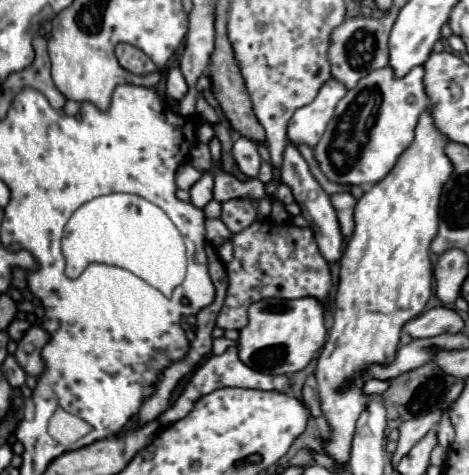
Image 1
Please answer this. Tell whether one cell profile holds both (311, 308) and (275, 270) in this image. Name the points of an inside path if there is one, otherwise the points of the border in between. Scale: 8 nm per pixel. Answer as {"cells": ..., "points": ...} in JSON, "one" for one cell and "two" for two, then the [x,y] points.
{"cells":"two","points":[[240,331],[248,323],[249,307],[263,299],[295,300],[313,297],[313,299],[317,299],[321,305],[328,309]]}

